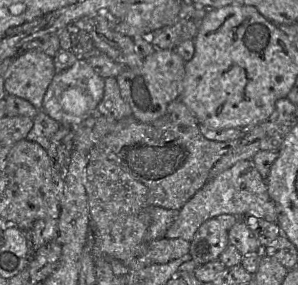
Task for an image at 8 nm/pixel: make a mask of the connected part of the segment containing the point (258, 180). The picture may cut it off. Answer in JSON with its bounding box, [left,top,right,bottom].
[165,160,278,242]

